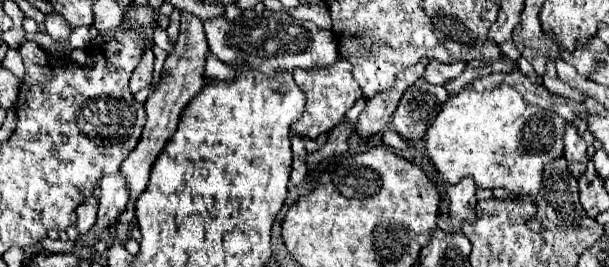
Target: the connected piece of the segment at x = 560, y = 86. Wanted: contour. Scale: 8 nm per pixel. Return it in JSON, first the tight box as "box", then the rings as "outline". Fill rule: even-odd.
{"box":[543,61,578,99],"outline":[[[548,61],[546,68],[548,69],[546,69],[545,74],[543,75],[543,83],[550,92],[569,99],[578,94],[578,89],[570,87],[558,78],[554,61]]]}

